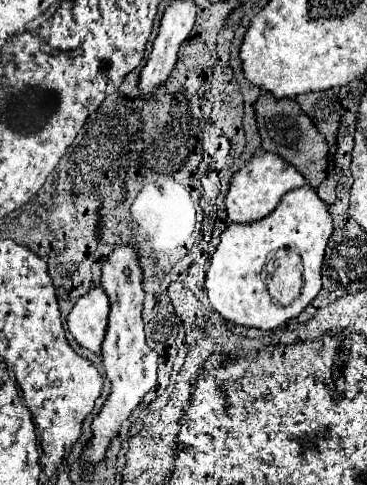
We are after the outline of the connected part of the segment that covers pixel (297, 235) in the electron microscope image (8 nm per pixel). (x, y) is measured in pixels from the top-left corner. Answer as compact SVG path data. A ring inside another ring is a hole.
M303 185L303 187L297 187L293 191L289 191L281 203L275 207L273 213L269 213L265 219L261 221L255 221L255 223L245 223L245 225L237 225L237 223L231 223L223 233L221 233L221 243L217 245L213 257L211 257L211 265L207 269L207 297L213 305L213 309L223 315L225 319L237 323L237 325L245 325L245 327L255 327L255 329L275 329L279 325L283 325L285 321L289 321L291 317L297 317L315 297L317 293L321 291L321 265L323 265L323 255L325 255L325 247L327 247L327 241L333 233L333 221L331 221L331 215L329 215L329 207L319 199L317 191L309 185ZM285 247L291 247L295 249L299 255L301 255L301 261L303 261L303 289L301 293L305 291L305 295L299 295L293 305L279 305L271 299L271 295L267 293L267 263L269 259L277 253L277 249L285 249Z

